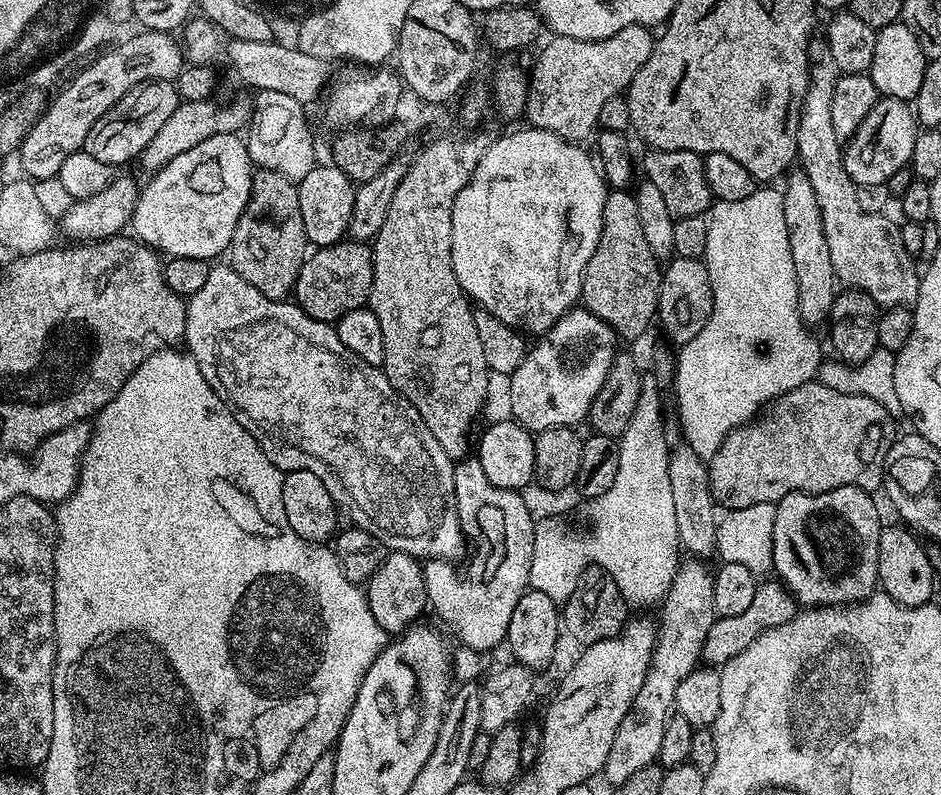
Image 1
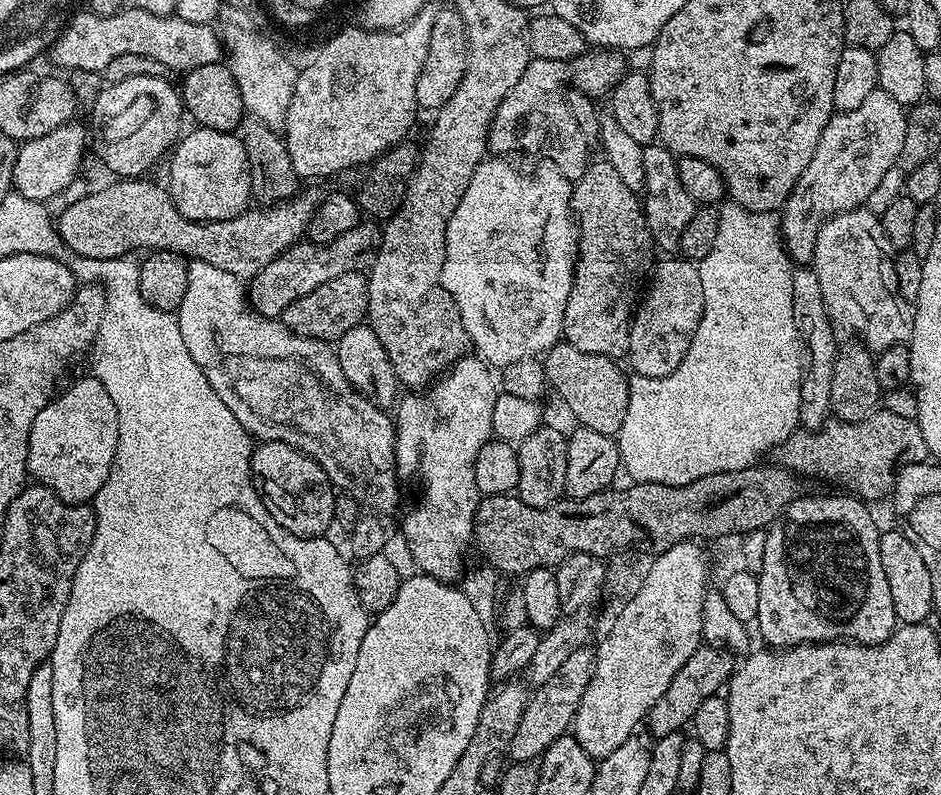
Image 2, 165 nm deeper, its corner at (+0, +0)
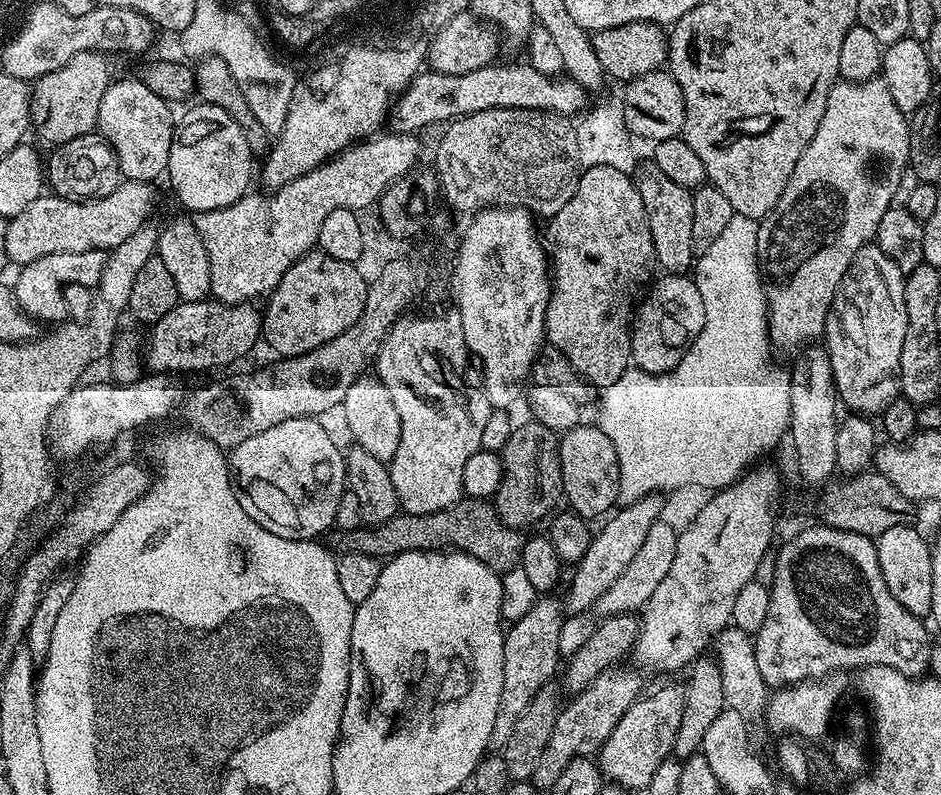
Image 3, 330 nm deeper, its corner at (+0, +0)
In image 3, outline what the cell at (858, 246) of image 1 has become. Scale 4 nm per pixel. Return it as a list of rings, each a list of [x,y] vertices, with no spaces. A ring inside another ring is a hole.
[[[870,243],[850,262],[828,311],[822,340],[830,354],[839,403],[853,413],[872,418],[898,398],[902,342],[908,329],[905,275],[876,243]]]

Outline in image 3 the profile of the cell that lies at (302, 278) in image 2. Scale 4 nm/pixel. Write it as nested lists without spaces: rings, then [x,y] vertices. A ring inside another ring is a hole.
[[[215,298],[176,303],[170,314],[162,314],[159,322],[151,325],[143,363],[156,374],[180,374],[176,372],[208,372],[242,359],[262,336],[261,313],[252,308],[251,303],[225,306]]]

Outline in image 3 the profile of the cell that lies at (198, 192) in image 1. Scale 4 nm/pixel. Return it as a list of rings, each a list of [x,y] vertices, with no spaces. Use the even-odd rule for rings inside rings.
[[[203,102],[197,105],[197,108],[190,109],[181,120],[179,117],[175,121],[166,173],[166,180],[172,183],[177,198],[189,208],[189,213],[192,214],[218,210],[238,202],[249,191],[248,183],[254,180],[254,168],[252,172],[254,154],[246,142],[246,134],[242,126],[238,126],[236,119],[226,110],[222,110],[222,106]]]

